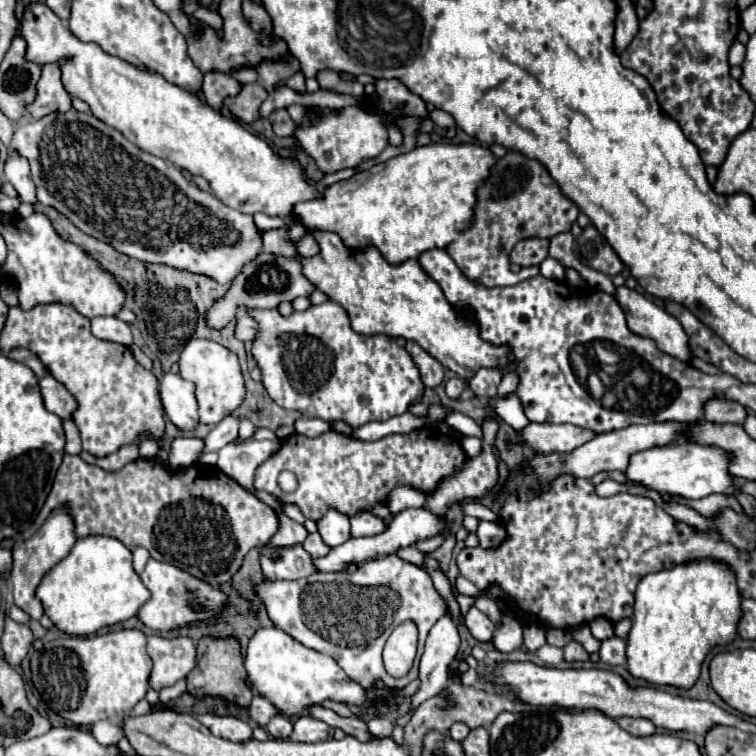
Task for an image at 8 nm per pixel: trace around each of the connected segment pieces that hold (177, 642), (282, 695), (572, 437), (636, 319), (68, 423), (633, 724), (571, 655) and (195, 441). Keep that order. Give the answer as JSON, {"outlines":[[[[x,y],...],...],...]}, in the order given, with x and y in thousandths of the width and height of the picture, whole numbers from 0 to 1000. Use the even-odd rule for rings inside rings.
{"outlines":[[[[196,843],[196,866],[204,877],[196,906],[204,914],[243,898],[259,880],[259,851],[254,845],[209,845]]],[[[368,829],[341,832],[331,845],[323,866],[325,906],[344,922],[352,922],[373,946],[397,946],[410,933],[423,933],[426,927],[450,927],[471,935],[500,935],[500,925],[487,925],[487,914],[466,901],[452,882],[434,866],[402,856],[389,843]]],[[[701,560],[690,570],[693,589],[714,599],[757,599],[762,591],[783,583],[786,570],[762,562],[730,562],[730,560]]],[[[817,380],[812,388],[812,396],[817,398],[817,403],[823,403],[823,409],[828,414],[828,430],[833,430],[836,440],[844,440],[847,446],[860,446],[870,456],[870,462],[876,462],[878,467],[886,467],[889,472],[897,472],[899,478],[910,478],[915,472],[913,459],[910,459],[910,443],[905,440],[905,435],[894,419],[884,417],[876,406],[865,403],[852,390],[847,390],[844,385],[831,382],[831,380]]],[[[87,554],[87,557],[82,557],[82,562],[85,562],[85,570],[87,570],[87,591],[85,591],[85,597],[93,599],[93,602],[103,602],[108,597],[108,589],[106,589],[106,573],[103,573],[98,557]]],[[[823,948],[817,954],[817,959],[831,967],[833,972],[841,972],[841,975],[857,975],[857,972],[865,972],[868,970],[868,962],[862,954],[857,951],[836,951],[836,948]]],[[[754,848],[749,856],[746,856],[746,872],[749,874],[778,874],[780,866],[772,861],[772,856],[762,848]]],[[[235,578],[225,589],[225,615],[230,620],[246,620],[267,602],[267,581],[262,578]]]]}

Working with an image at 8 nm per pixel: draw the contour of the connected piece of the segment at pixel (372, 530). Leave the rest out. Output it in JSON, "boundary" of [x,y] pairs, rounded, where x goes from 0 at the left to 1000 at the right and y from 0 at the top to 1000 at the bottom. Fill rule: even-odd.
{"boundary":[[[479,676],[479,679],[471,679],[466,687],[463,687],[463,708],[466,710],[495,710],[500,705],[505,705],[511,700],[508,689],[487,676]]]}

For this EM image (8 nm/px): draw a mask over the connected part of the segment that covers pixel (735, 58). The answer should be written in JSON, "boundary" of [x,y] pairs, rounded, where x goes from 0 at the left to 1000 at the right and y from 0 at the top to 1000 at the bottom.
{"boundary":[[[971,57],[966,62],[964,70],[963,70],[963,83],[966,87],[979,87],[979,83],[984,81],[984,73],[987,73],[987,62],[981,60],[981,57]]]}

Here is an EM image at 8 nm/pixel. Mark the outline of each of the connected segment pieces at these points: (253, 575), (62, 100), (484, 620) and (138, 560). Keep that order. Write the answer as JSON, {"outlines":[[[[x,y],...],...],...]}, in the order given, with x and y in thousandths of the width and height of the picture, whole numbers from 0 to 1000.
{"outlines":[[[[333,726],[333,729],[323,737],[320,753],[315,753],[315,758],[310,758],[310,763],[307,763],[310,776],[312,776],[323,790],[333,792],[333,795],[336,795],[336,803],[344,803],[344,795],[336,792],[336,774],[349,766],[349,761],[347,761],[347,755],[344,755],[344,747],[341,747],[341,731],[344,731],[344,726]]],[[[79,83],[58,86],[56,102],[50,104],[50,128],[37,139],[37,149],[45,157],[53,157],[63,149],[87,149],[93,144],[93,126],[79,107]]],[[[622,803],[616,819],[614,819],[616,829],[622,832],[622,837],[632,845],[632,848],[648,848],[651,845],[651,835],[653,835],[653,824],[630,803]]],[[[180,724],[177,726],[177,739],[175,739],[175,747],[177,747],[177,755],[180,758],[185,758],[188,753],[190,753],[190,747],[193,747],[193,742],[198,739],[198,731],[190,726],[190,724]]]]}

